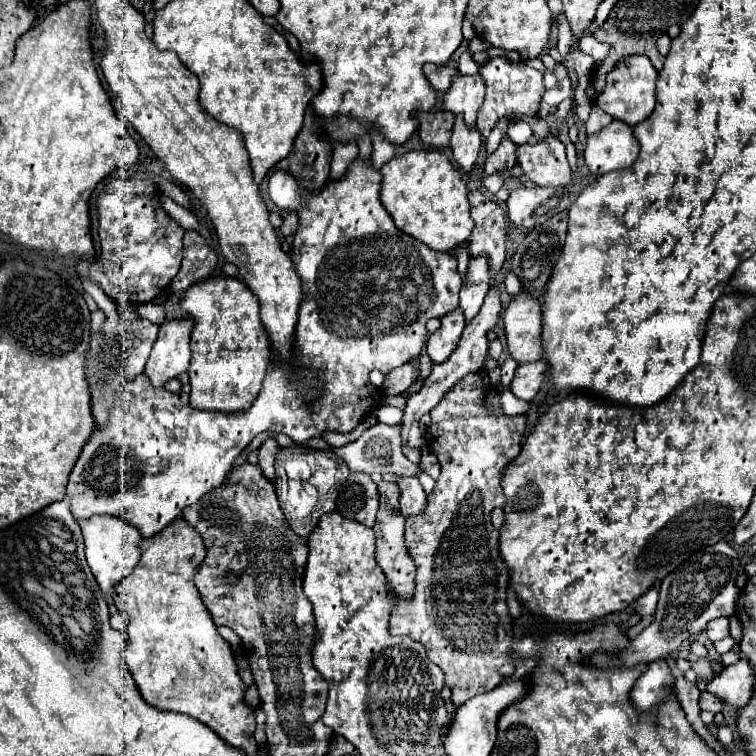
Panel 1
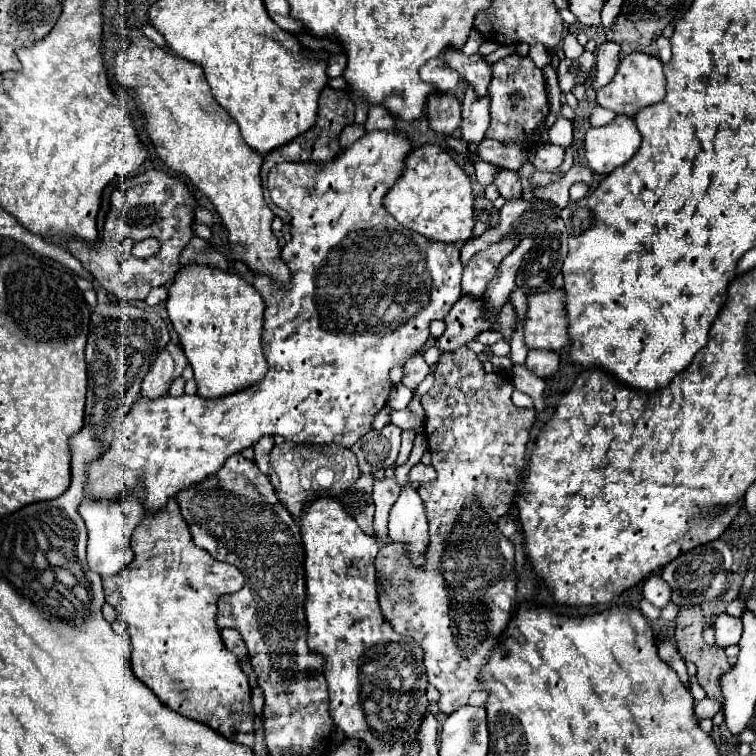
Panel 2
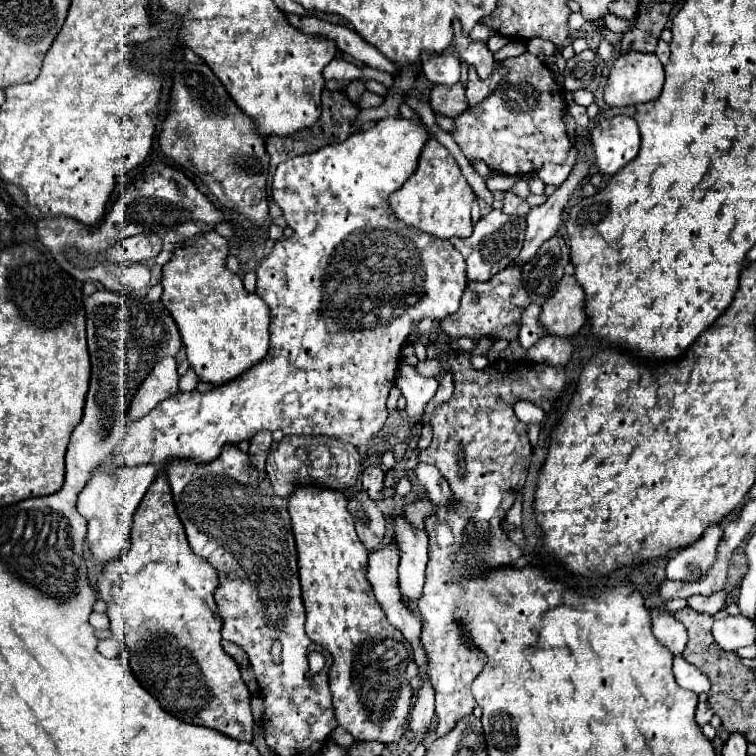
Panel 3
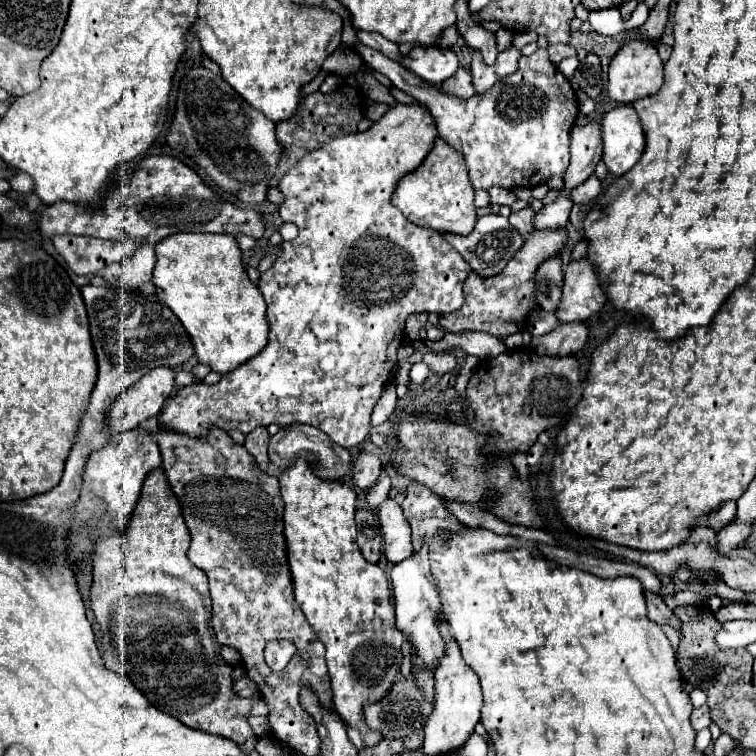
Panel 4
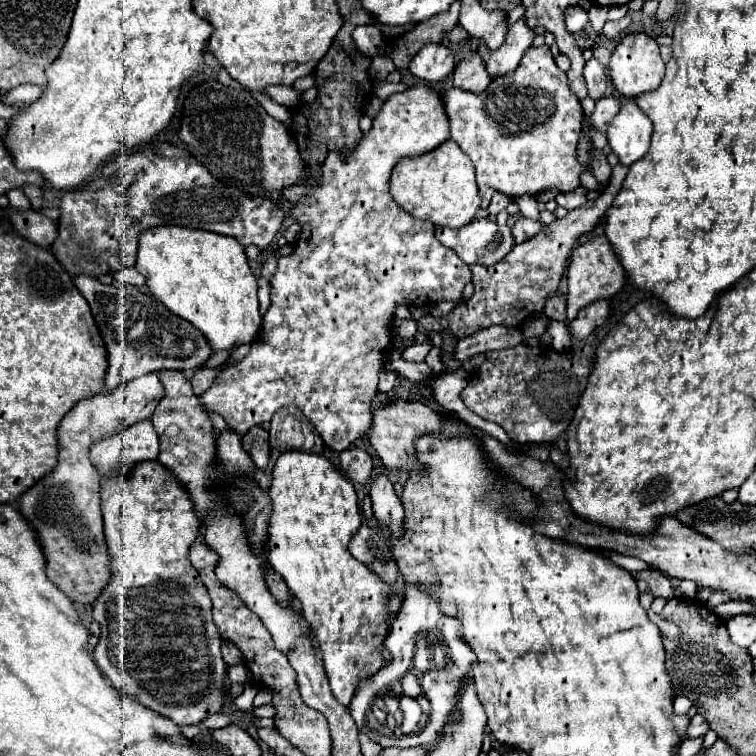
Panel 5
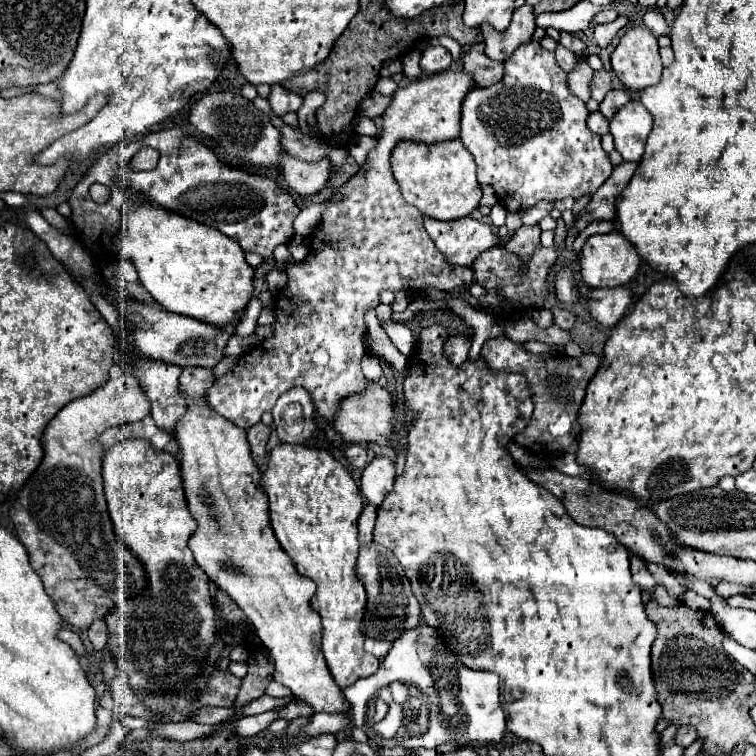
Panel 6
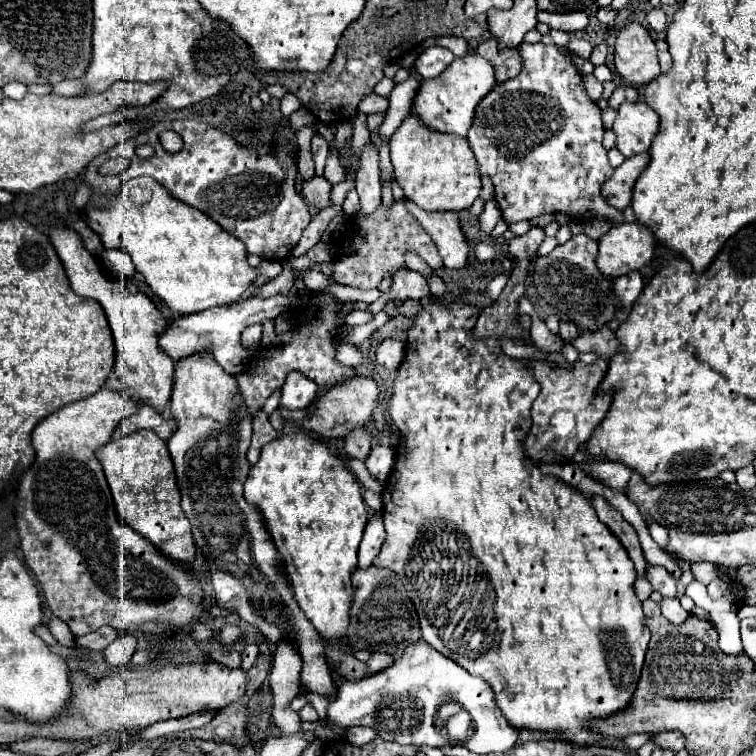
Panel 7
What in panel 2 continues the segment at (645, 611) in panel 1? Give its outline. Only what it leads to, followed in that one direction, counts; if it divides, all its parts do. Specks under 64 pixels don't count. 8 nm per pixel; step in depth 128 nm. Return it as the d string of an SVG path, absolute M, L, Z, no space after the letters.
M652 574L652 576L646 580L642 594L644 594L644 598L650 600L654 606L664 608L664 606L670 602L670 598L672 598L672 588L660 578L660 574Z

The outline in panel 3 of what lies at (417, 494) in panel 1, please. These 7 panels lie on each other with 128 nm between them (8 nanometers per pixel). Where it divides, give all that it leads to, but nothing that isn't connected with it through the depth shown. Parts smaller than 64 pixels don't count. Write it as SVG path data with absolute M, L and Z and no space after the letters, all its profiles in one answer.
M398 510L398 514L392 520L394 538L400 548L398 584L400 584L400 594L402 594L404 606L416 618L420 618L418 600L422 596L424 570L428 564L428 536L422 530L412 530L412 526L404 520L402 514L404 512Z

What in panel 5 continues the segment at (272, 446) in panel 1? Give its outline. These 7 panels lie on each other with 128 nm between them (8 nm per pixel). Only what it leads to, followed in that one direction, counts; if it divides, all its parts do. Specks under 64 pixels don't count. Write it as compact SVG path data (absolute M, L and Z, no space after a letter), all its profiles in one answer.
M254 426L248 430L248 434L242 436L242 446L244 450L252 456L256 468L264 470L268 464L268 454L270 454L270 444L268 444L268 432L262 426Z

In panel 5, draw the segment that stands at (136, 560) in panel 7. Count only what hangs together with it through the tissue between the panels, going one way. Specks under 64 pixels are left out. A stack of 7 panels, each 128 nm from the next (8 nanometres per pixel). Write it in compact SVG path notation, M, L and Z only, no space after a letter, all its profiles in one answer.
M152 372L128 380L128 384L120 384L120 388L110 394L106 392L80 400L58 424L60 454L56 468L18 500L20 514L32 524L36 538L40 540L48 578L62 588L74 604L92 606L112 578L100 512L100 474L92 462L88 462L88 448L96 440L114 436L120 430L150 418L162 396L164 388L160 386L158 374Z

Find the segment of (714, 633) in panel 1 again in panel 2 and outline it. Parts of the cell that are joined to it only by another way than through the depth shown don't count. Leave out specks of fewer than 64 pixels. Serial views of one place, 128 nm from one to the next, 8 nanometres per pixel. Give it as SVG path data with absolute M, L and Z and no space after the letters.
M720 614L714 620L714 630L716 630L716 644L726 648L732 644L740 642L742 636L742 620L736 616L728 616L728 614Z

